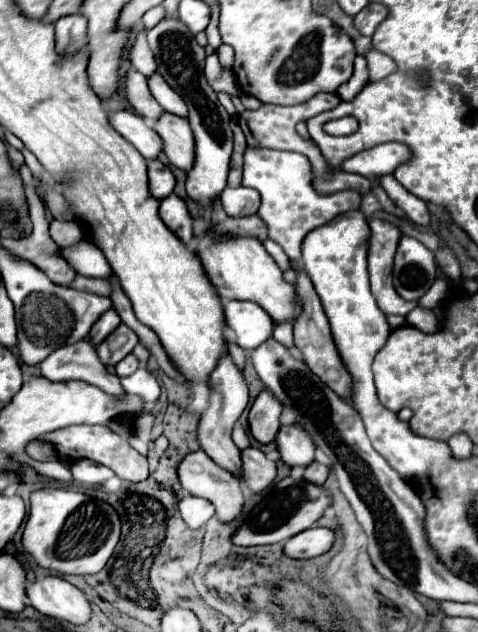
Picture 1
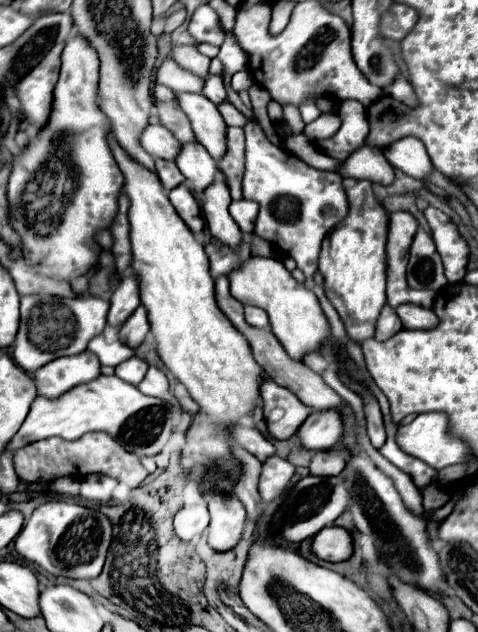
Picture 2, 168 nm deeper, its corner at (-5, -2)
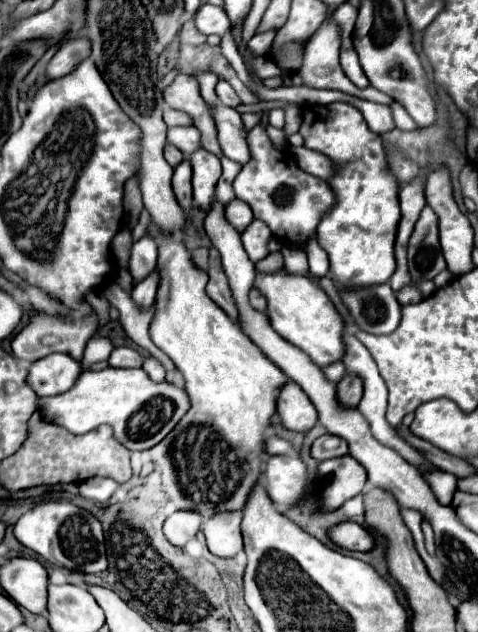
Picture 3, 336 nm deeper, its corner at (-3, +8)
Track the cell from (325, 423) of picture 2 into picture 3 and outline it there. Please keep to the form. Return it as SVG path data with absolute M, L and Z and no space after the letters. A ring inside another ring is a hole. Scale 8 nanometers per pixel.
M344 376L338 384L336 384L336 400L342 402L344 408L356 408L358 402L362 398L362 382L360 378L354 376Z

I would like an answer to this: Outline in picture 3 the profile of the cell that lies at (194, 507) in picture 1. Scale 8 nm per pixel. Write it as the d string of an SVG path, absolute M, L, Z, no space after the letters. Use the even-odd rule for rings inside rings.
M178 510L164 522L164 534L174 546L184 546L202 526L202 516L196 510Z

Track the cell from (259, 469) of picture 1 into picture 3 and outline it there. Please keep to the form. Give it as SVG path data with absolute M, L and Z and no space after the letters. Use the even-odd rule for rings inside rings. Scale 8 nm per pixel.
M268 456L264 468L264 486L268 496L278 504L278 512L285 516L284 513L296 506L298 500L306 494L306 464L296 456Z

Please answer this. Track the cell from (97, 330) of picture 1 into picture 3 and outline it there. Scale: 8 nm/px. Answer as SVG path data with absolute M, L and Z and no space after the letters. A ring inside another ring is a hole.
M142 236L138 242L134 242L128 266L134 282L144 280L156 268L156 254L156 242L152 238Z

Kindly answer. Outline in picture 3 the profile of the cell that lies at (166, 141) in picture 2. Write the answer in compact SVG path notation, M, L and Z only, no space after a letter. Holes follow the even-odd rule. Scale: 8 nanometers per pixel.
M172 126L166 132L166 140L182 154L192 154L196 148L200 148L198 130L194 130L194 126Z

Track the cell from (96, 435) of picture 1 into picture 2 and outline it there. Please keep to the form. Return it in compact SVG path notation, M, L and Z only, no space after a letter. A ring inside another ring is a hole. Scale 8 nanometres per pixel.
M104 432L86 434L80 440L66 442L62 438L46 438L32 444L26 444L24 448L18 448L14 452L14 468L22 482L50 482L62 476L88 476L88 474L102 474L116 478L118 482L124 482L130 488L136 488L148 472L140 464L140 458L132 452L126 452L112 436Z

